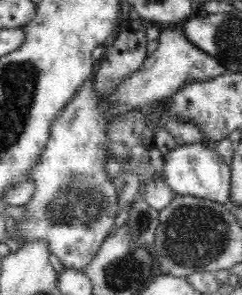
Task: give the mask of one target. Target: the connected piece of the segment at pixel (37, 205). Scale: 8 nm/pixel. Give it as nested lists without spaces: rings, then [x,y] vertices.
[[[174,29],[160,31],[158,47],[144,60],[138,71],[125,77],[111,94],[100,94],[94,90],[92,80],[86,80],[78,88],[74,97],[58,112],[50,126],[50,137],[46,147],[42,150],[39,160],[29,169],[27,181],[34,181],[35,190],[30,201],[25,205],[26,219],[16,223],[16,229],[20,235],[20,246],[27,242],[40,240],[48,244],[50,254],[56,255],[62,262],[63,269],[75,269],[84,272],[88,265],[97,257],[102,243],[111,235],[110,229],[115,224],[116,217],[121,211],[118,204],[118,193],[113,180],[108,178],[106,162],[109,155],[106,149],[106,129],[108,125],[118,119],[118,115],[124,115],[134,109],[144,109],[152,101],[166,100],[166,97],[180,91],[188,81],[208,81],[218,75],[222,75],[225,67],[207,53],[192,45],[183,31]]]

